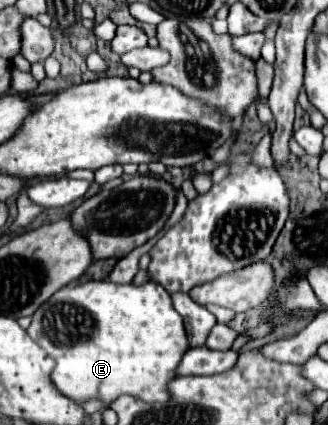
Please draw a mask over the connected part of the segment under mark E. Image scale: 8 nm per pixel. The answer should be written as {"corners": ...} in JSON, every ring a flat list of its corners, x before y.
{"corners":[[90,280,84,284,68,284,44,302,32,316,28,334,56,362,52,370,54,386,70,400,102,398,106,404,120,394,132,394,144,402,166,402,168,382,176,376,174,370,188,350,186,332,180,314,172,308,170,294,156,282,146,284,114,284,110,280]]}

